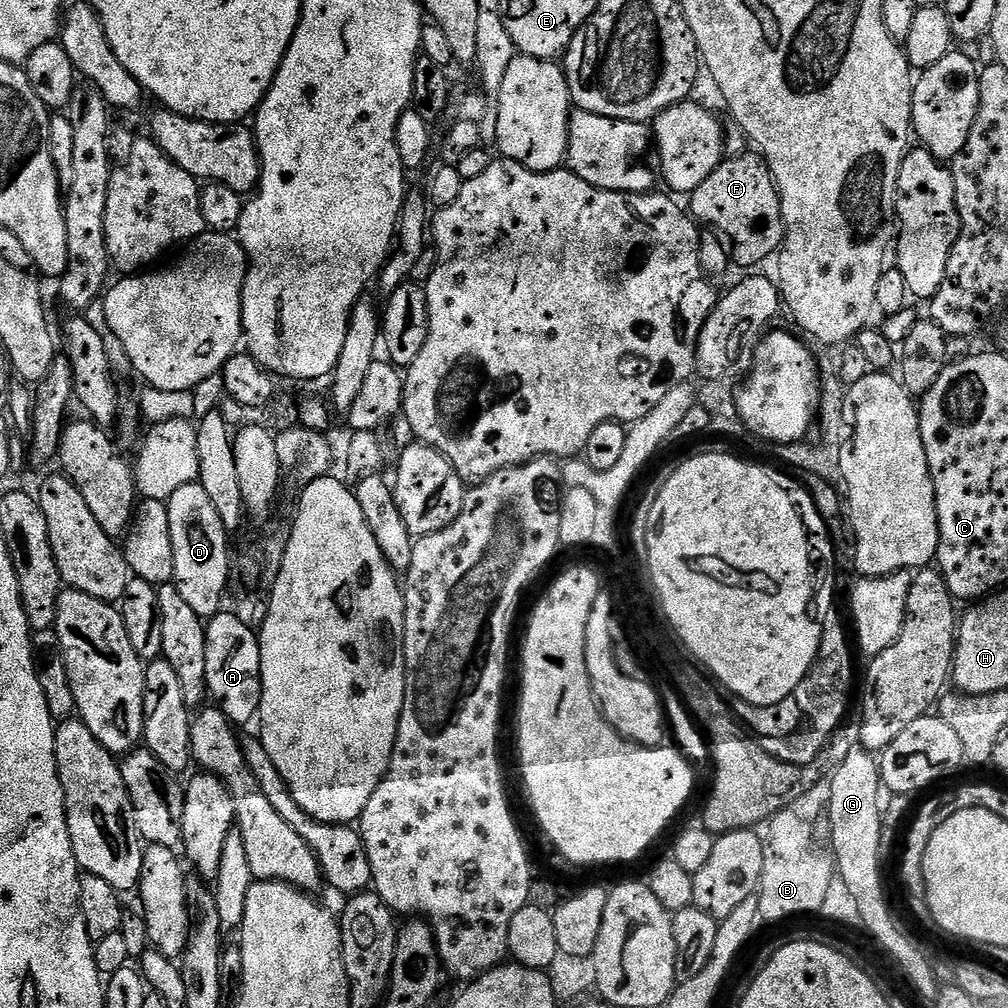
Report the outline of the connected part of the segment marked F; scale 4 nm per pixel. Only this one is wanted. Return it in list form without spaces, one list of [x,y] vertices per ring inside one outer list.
[[[745,154],[721,160],[714,174],[691,192],[690,200],[691,215],[701,225],[711,225],[723,237],[735,263],[737,260],[742,267],[748,268],[779,253],[780,245],[784,243],[780,195],[776,192],[776,181],[772,179],[768,163],[759,155]]]

